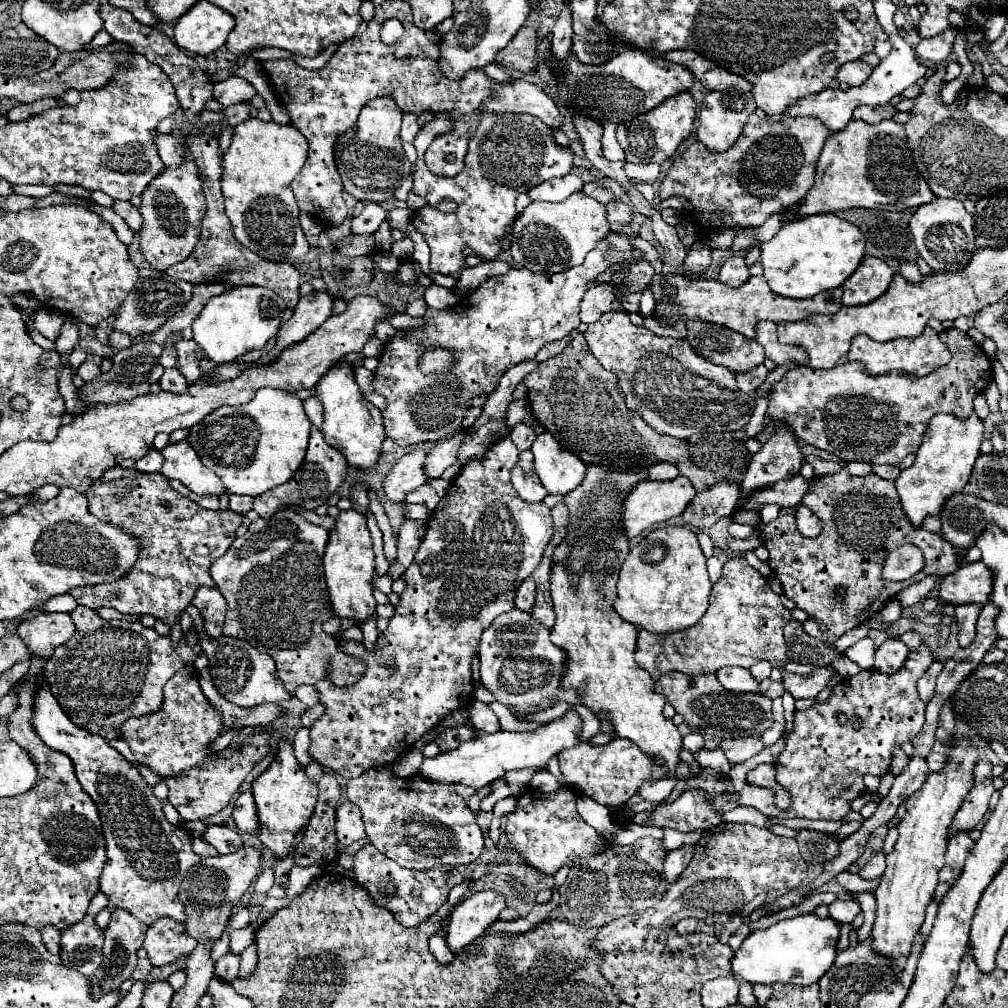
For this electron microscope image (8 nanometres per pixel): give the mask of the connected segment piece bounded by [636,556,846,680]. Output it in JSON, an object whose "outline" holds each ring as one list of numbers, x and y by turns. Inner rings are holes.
{"outline":[[744,556,730,558,724,564,720,580,712,586,710,606,698,624,694,624,686,630,674,632,674,634,650,634,646,630,638,630,638,646,636,646,638,666,648,670,654,680,658,680,660,676,664,676,670,670,680,670,684,674,712,674,712,672,720,670,722,666,750,668,758,660,768,660,768,662,772,662,772,666,778,666,778,668,782,668,784,662,798,662,798,664,810,664,814,668,820,668,820,666,830,666,832,660,838,660,838,658,846,658,846,654,838,652,830,644,818,642,818,638,812,638,810,634,806,634,802,630,802,624,792,620,790,610,782,606,780,596,776,592,772,592,772,588,768,586,768,580,756,568,748,566]]}

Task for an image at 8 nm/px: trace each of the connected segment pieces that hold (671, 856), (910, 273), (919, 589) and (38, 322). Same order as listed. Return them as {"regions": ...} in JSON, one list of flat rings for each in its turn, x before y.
{"regions":[[[684,844,676,850,670,850,668,856,666,856,666,862,664,862,664,876,666,880,672,884,680,874,682,870,688,866,690,858,692,858,692,852,694,852,694,846,696,844]],[[900,262,900,266,898,266,898,272,906,278,906,280,920,280,920,270,918,270,918,266,914,264,914,262]],[[928,574,924,580,914,582,912,586,908,586,908,588,902,590,900,594,896,594,896,598,898,598,904,606,912,606,912,604,916,604,916,602,922,602,922,600,932,592,932,588,936,586,936,582,938,582,938,576,936,576,936,574]],[[40,308,34,314,34,328,48,340,56,340,60,334,60,328,66,320,66,314,52,308]]]}

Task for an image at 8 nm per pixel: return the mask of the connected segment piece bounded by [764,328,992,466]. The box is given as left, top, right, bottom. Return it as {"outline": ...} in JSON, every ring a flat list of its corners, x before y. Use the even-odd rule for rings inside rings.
{"outline":[[958,328,944,330,940,334,942,340,948,340,952,360,946,366,940,366,940,370,930,372,928,376,908,376,900,372,890,372,882,376,870,376,862,362,846,362,838,364,832,370,814,370,806,366,792,368,782,376,782,380,774,386,774,396,770,396,770,404,764,416,764,428,770,428,776,422,786,424,794,436,814,448,826,450,834,456,838,456,842,462,868,462,868,464,892,464,898,466,904,456,918,450,922,442,922,434,926,430,926,424,934,414,948,412,958,418,966,418,972,412,972,400,978,392,982,392,992,382,992,364,982,352,980,346,976,346,966,332,960,332]]}

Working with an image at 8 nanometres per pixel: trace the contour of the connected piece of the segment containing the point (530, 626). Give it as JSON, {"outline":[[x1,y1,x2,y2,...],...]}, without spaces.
{"outline":[[510,610,500,614,490,628,484,630,480,640,480,682,496,696,504,706,514,706,516,714,532,714,546,702,568,702,580,704,580,698,574,690,560,692,562,664,566,654,550,642,550,630,536,622,528,612]]}

